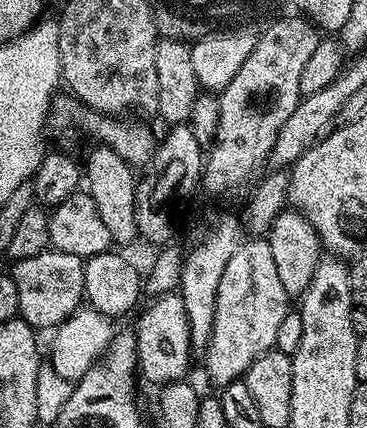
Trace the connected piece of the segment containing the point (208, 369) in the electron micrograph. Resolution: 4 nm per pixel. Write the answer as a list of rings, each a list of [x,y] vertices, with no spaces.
[[[249,238],[238,246],[235,254],[231,254],[231,262],[227,262],[227,270],[223,270],[223,279],[219,282],[219,294],[215,294],[215,322],[211,326],[211,338],[203,353],[205,372],[209,380],[216,386],[224,386],[242,379],[246,370],[264,352],[275,345],[275,334],[283,318],[291,311],[291,297],[283,290],[279,273],[275,271],[275,261],[271,255],[268,239]]]

